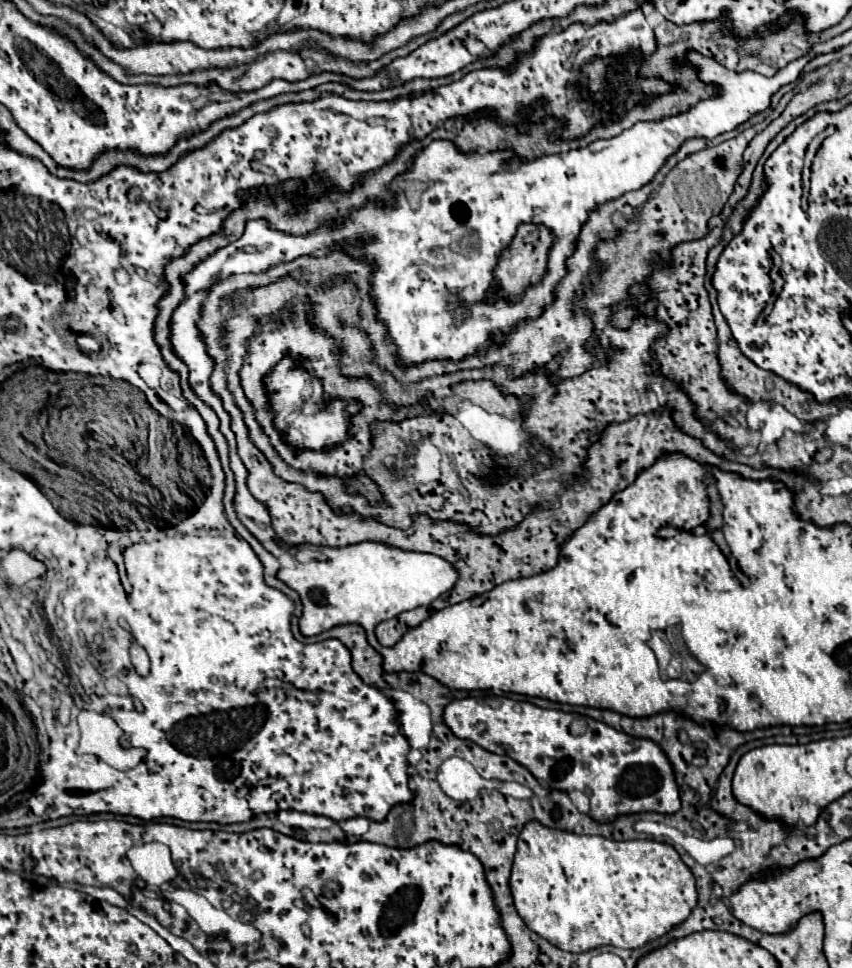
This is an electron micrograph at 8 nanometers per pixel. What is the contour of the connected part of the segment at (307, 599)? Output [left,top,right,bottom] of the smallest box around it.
[278,541,458,653]

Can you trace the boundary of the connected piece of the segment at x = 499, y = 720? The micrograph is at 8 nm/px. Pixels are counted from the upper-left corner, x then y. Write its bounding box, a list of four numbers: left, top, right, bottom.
[444,697,680,821]

